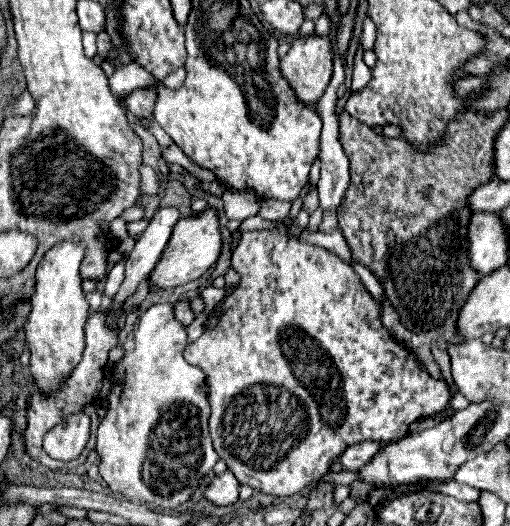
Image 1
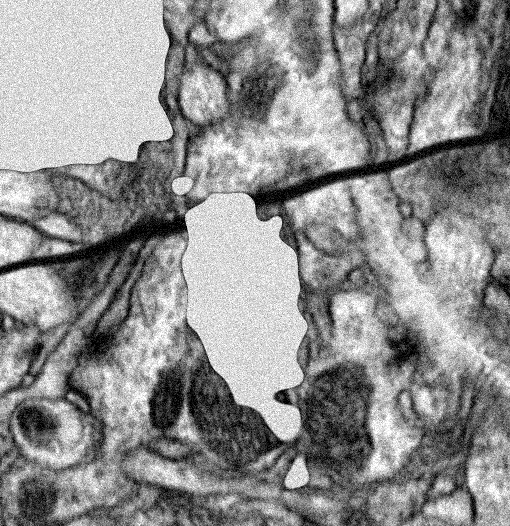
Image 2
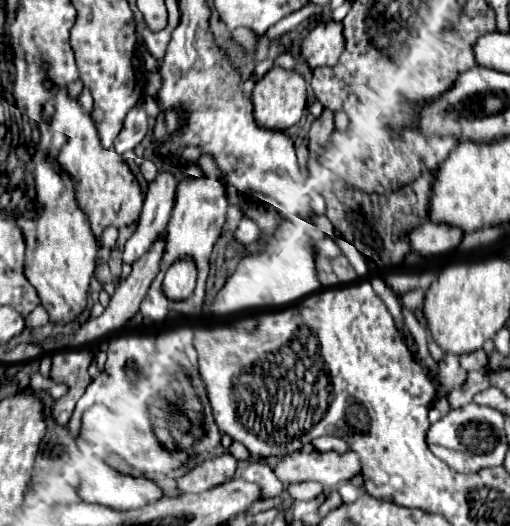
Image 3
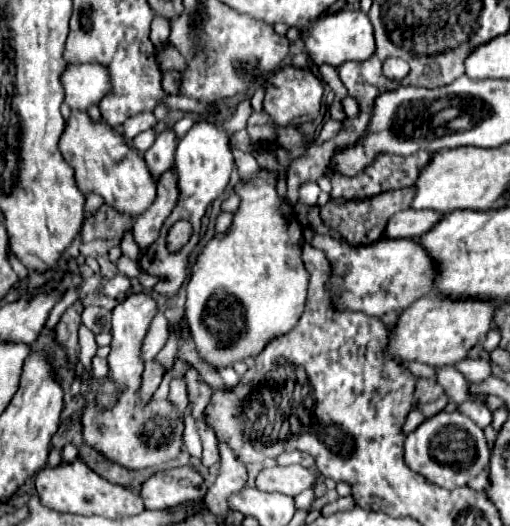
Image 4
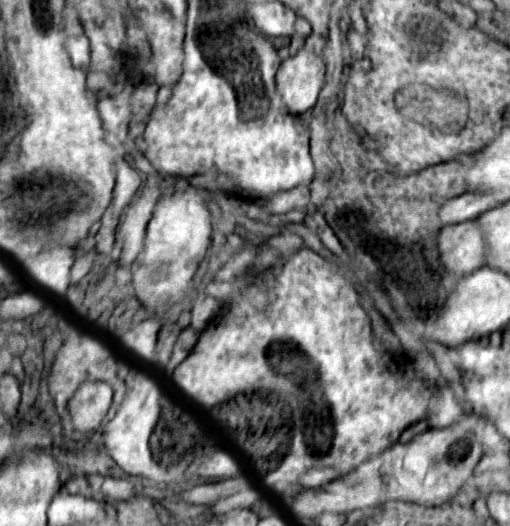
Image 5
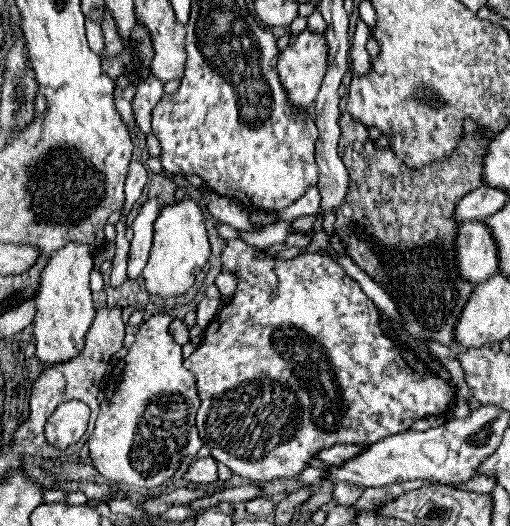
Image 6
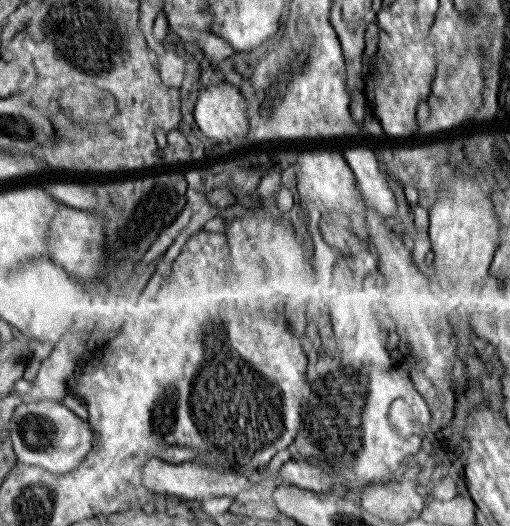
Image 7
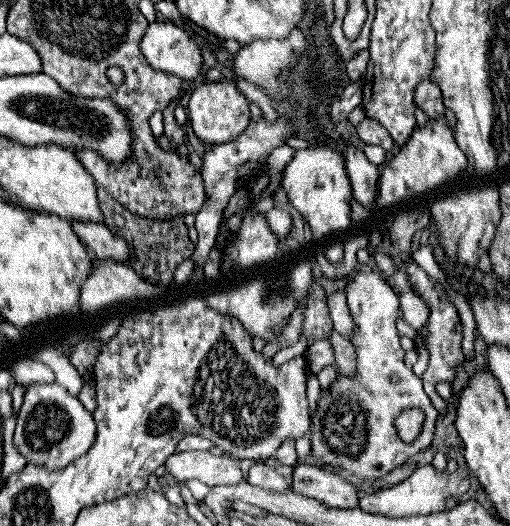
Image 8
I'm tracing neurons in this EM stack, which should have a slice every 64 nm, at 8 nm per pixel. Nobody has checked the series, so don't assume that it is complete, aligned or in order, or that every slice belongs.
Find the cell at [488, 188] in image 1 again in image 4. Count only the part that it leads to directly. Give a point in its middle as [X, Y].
[408, 224]

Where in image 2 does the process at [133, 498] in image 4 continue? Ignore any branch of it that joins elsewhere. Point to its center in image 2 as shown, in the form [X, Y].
[389, 505]

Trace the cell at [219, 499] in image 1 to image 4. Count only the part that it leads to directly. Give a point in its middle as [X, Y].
[166, 490]

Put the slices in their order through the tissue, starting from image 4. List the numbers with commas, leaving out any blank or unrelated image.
4, 8, 3, 7, 2, 5, 6, 1

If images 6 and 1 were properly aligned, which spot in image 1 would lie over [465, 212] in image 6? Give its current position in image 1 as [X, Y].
[468, 207]

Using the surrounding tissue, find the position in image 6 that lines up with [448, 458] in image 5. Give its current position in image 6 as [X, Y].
[467, 446]

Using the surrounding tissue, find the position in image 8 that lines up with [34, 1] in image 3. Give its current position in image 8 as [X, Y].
[462, 2]

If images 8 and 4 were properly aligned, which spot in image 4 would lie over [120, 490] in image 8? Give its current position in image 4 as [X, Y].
[378, 507]

